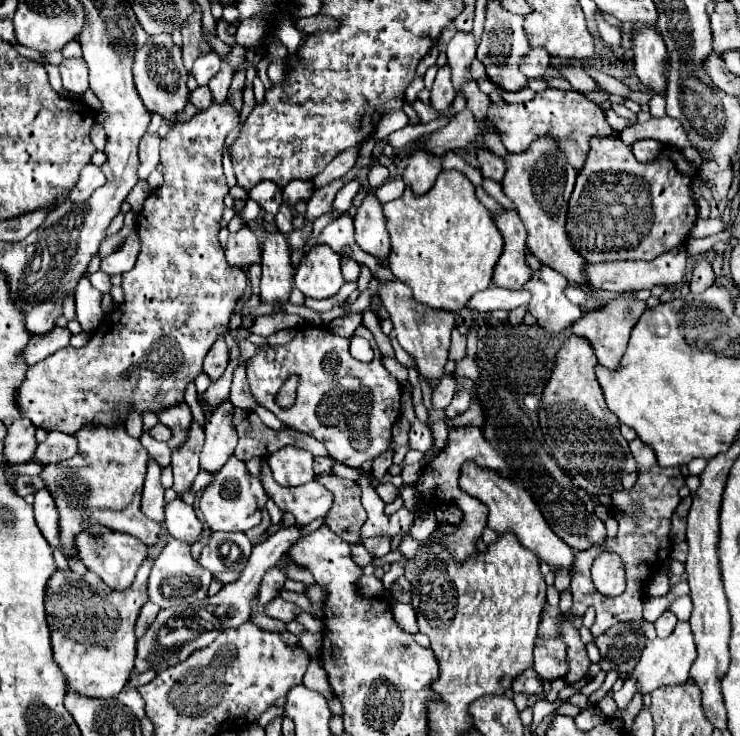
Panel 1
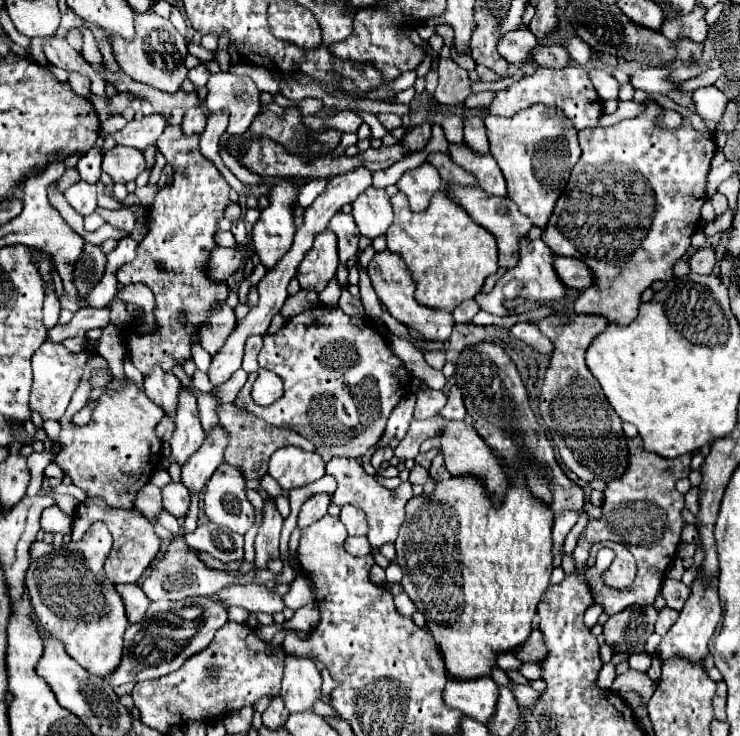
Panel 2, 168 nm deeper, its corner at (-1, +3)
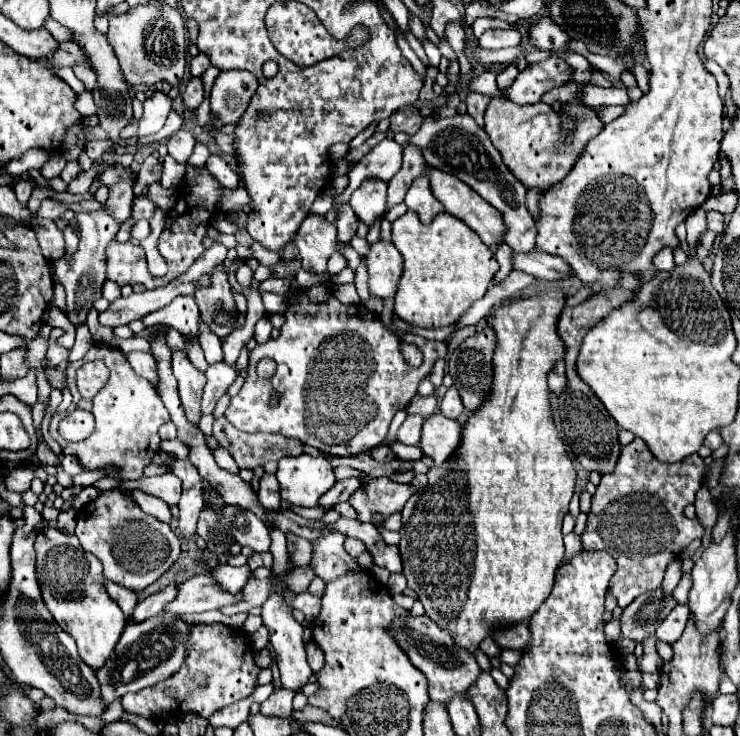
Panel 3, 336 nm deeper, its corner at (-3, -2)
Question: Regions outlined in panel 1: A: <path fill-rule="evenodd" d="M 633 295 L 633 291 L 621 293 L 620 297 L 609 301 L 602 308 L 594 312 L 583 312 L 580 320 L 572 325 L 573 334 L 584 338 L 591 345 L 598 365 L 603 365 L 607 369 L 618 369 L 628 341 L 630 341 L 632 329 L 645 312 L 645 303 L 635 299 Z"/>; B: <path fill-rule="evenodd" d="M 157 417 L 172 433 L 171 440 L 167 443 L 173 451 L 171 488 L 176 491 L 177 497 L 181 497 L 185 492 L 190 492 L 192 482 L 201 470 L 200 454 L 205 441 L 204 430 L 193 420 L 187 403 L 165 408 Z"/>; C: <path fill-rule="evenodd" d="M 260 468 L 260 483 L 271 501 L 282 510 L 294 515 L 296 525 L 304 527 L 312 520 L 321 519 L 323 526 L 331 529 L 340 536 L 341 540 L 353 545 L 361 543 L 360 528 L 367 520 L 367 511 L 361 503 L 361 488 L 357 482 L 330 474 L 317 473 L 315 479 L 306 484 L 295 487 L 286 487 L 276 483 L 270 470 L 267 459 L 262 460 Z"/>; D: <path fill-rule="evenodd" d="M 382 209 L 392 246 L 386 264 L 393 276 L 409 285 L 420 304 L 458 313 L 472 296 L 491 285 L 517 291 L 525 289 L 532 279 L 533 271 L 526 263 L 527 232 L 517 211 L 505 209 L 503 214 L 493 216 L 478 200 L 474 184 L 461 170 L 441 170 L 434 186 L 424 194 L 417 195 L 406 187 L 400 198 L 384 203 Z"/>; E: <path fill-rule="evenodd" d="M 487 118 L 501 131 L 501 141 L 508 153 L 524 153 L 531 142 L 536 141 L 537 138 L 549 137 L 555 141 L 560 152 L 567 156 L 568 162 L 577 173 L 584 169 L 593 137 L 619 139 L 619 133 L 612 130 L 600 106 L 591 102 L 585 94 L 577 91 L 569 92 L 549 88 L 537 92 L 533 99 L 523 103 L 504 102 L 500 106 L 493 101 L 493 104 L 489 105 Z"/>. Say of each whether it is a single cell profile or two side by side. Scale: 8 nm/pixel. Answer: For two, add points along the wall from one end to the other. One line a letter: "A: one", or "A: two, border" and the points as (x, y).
A: one
B: two, border (193, 420), (188, 428), (187, 437), (184, 442), (172, 450)
C: two, border (314, 479), (322, 484), (332, 496), (332, 503), (322, 519)
D: two, border (493, 216), (495, 225), (503, 238), (503, 243), (501, 254), (492, 270), (491, 284)
E: one

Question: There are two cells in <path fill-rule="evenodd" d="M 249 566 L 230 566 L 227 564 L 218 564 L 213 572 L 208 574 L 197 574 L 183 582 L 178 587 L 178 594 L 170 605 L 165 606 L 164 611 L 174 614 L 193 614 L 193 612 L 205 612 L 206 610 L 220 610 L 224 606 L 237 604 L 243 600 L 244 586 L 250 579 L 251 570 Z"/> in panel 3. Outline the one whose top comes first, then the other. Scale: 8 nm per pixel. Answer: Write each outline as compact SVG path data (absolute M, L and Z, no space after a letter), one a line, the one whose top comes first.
M220 563L210 574L215 581L219 582L223 590L236 593L236 591L242 591L250 579L251 570L249 569L247 565L236 567L230 566L228 563Z
M197 574L178 587L178 594L164 611L174 614L193 614L206 610L220 610L224 606L237 604L243 600L243 592L226 591L211 574Z

